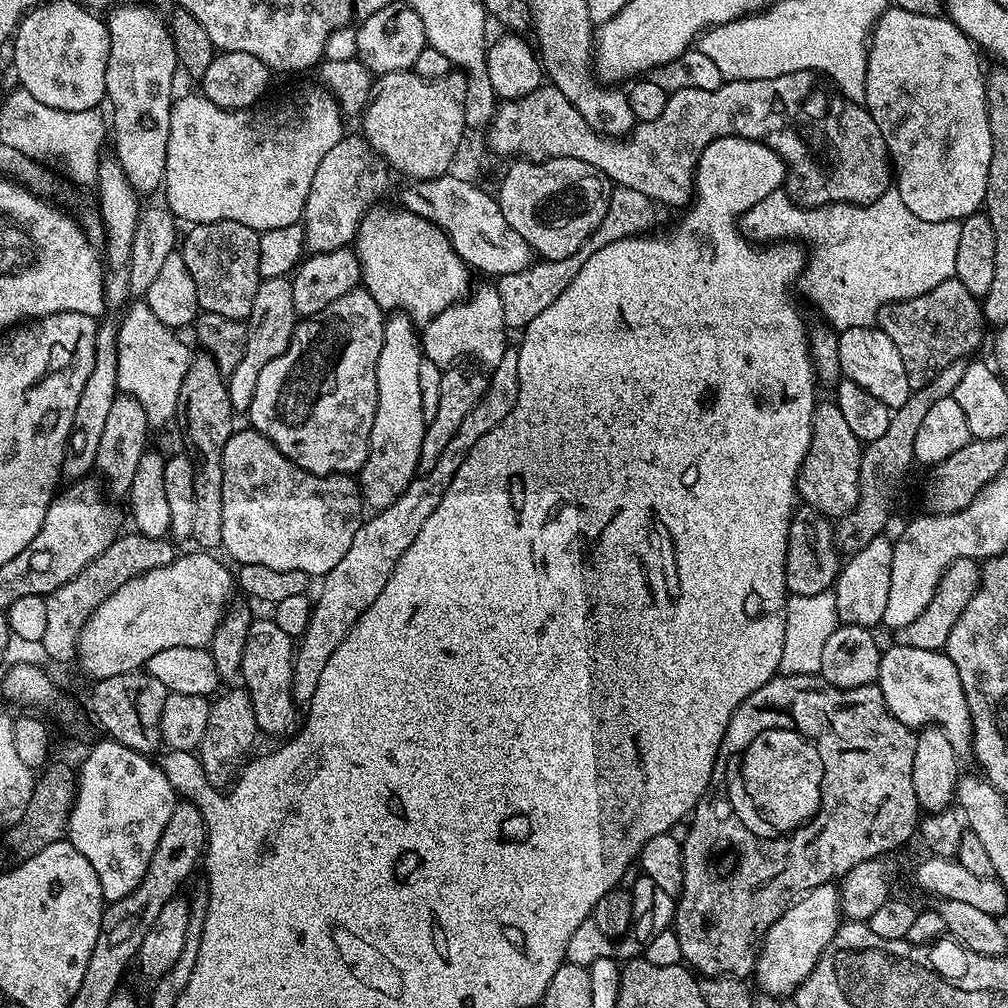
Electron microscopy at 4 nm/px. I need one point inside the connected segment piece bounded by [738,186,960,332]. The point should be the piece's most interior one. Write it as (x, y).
(865, 256)

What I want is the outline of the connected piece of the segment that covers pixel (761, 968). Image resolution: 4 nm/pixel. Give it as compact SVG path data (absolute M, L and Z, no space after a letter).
M835 883L823 884L796 900L770 926L764 935L762 947L756 957L754 981L764 992L777 998L795 993L796 988L812 973L818 958L826 950L830 938L842 923L840 894Z

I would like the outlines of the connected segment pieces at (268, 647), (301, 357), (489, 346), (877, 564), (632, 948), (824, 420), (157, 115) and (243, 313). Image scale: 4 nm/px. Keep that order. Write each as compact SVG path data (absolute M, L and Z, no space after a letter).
M271 618L253 619L246 634L246 650L242 650L240 680L248 689L250 702L254 706L254 718L257 729L268 736L288 738L297 731L298 705L292 697L292 657L294 655L294 638L280 629Z
M358 286L342 298L334 298L326 310L322 310L313 316L303 317L297 323L294 334L290 338L290 346L274 362L269 362L262 369L262 375L258 378L258 386L254 389L254 402L250 402L246 413L246 419L249 420L251 427L255 431L261 432L290 462L294 462L302 470L310 474L319 476L346 476L359 473L360 467L366 462L368 457L368 447L370 446L370 430L374 426L374 414L378 410L378 354L382 351L382 338L384 337L384 321L386 319L385 309L374 302L374 298L368 293L367 288Z
M491 283L473 287L469 295L450 305L422 328L423 359L434 362L441 370L467 358L484 366L495 366L506 347L502 301Z
M887 535L875 536L862 550L851 553L843 561L840 575L836 577L834 591L836 593L836 605L838 606L838 618L841 624L853 624L863 628L875 629L881 623L886 614L886 602L890 595L890 566L892 565L893 541L887 540Z
M643 874L636 879L635 884L631 885L630 891L634 902L634 914L632 915L632 926L628 935L619 937L614 943L613 937L602 934L602 930L598 930L598 926L594 926L594 922L589 918L586 922L582 922L582 926L578 926L578 930L574 930L574 935L570 937L570 943L566 945L564 958L567 963L588 969L594 961L603 956L636 958L643 953L640 951L648 943L644 958L653 963L654 966L672 966L683 961L681 946L678 943L675 931L670 928L662 931L667 924L669 927L673 923L676 914L674 897L666 894L666 890L662 890L662 886L658 886L658 882L650 882L650 878Z
M834 402L817 403L812 423L810 450L800 467L796 479L799 499L807 507L818 510L821 517L839 518L845 516L858 502L860 493L860 454L862 441L842 418L842 410Z
M124 4L121 8L113 7L107 13L106 23L110 38L110 54L106 66L104 94L107 103L112 103L110 142L116 146L114 156L120 161L130 186L137 194L154 191L157 193L163 185L166 174L166 154L170 142L170 110L174 103L172 83L176 80L176 72L178 73L172 31L165 17L163 20L154 9L147 8L144 4Z
M233 220L193 224L187 230L182 236L182 255L198 290L200 312L247 321L262 279L258 270L260 233Z

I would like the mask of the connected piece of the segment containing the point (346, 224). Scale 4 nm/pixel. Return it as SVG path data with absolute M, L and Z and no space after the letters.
M345 134L334 150L322 158L322 166L318 166L314 182L310 182L310 198L306 198L302 221L305 249L315 254L349 247L356 239L362 218L387 190L388 175L388 165L377 156L363 135Z

